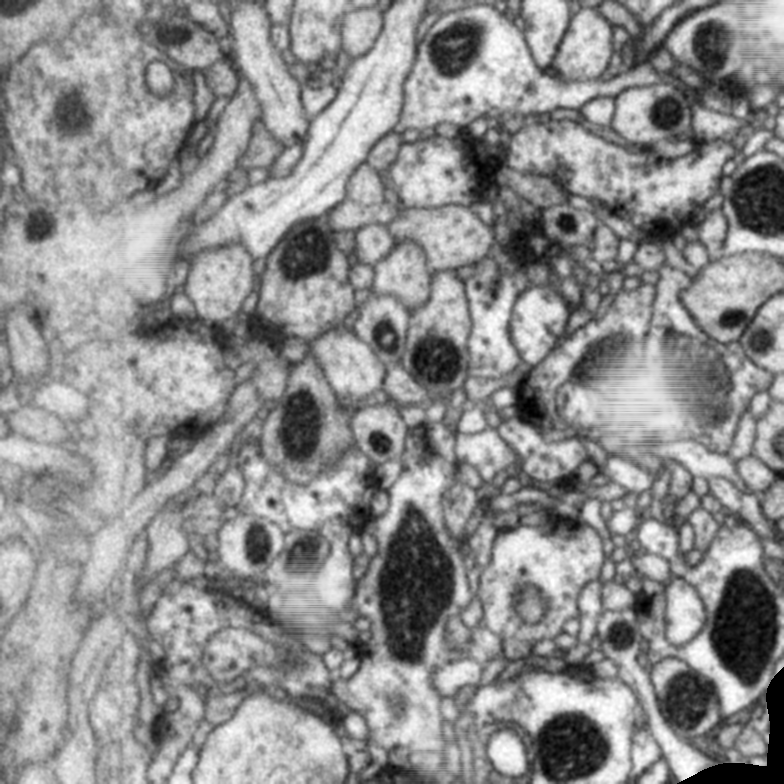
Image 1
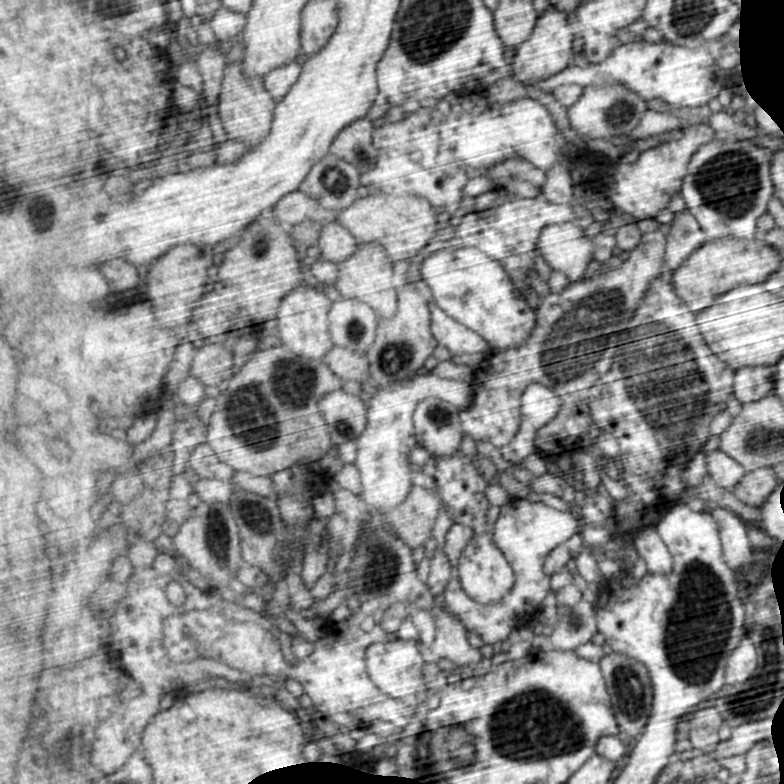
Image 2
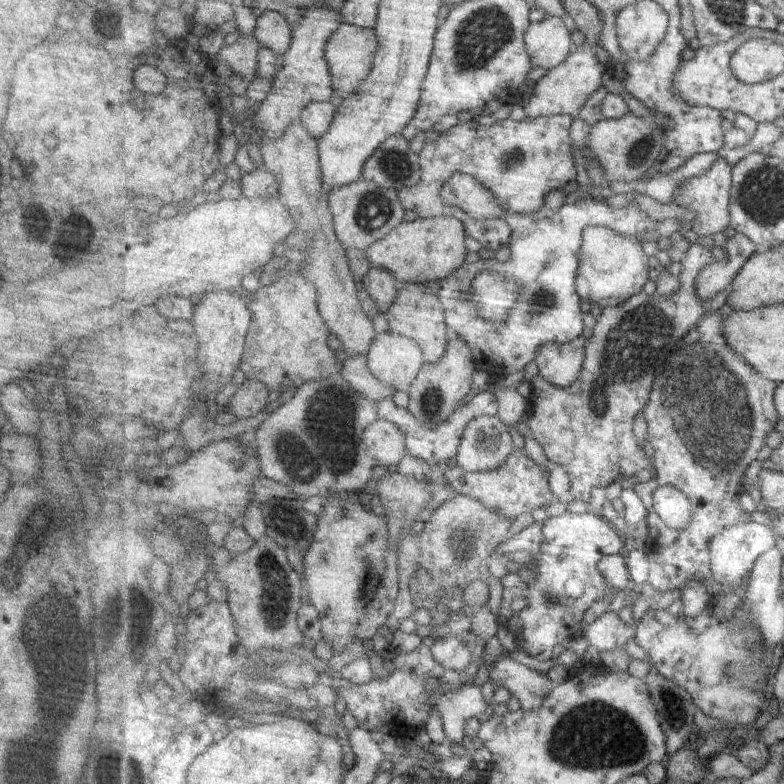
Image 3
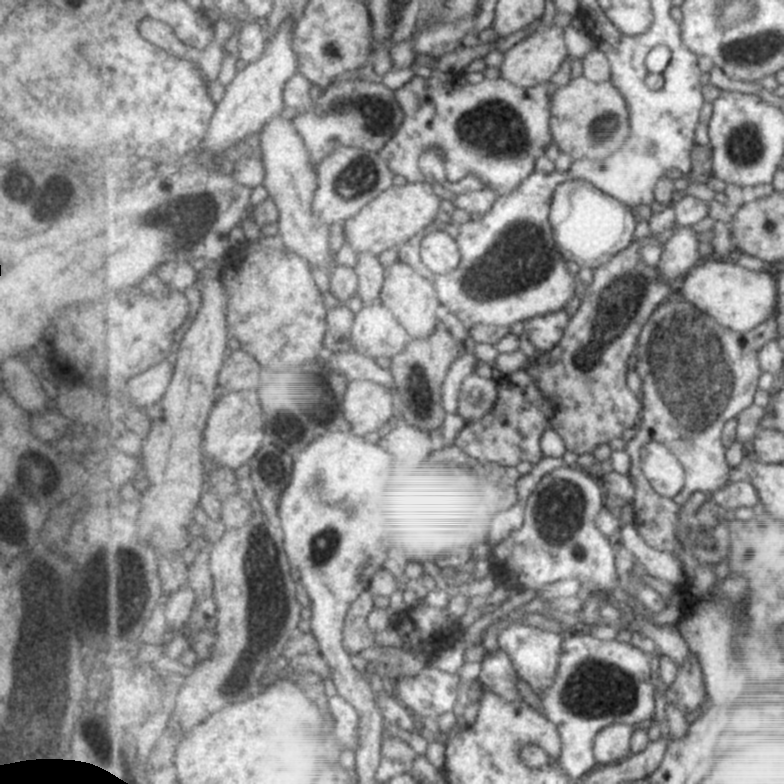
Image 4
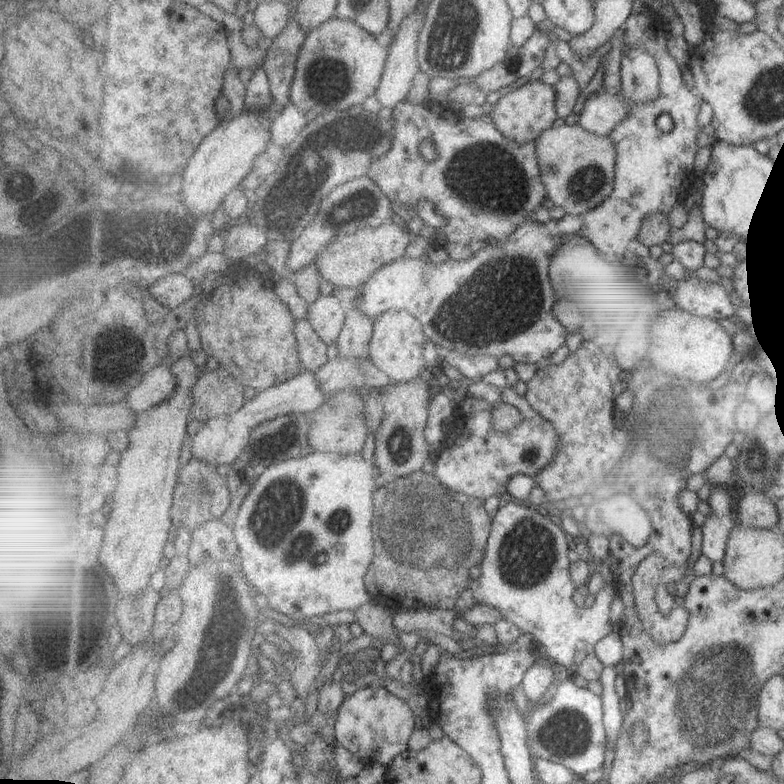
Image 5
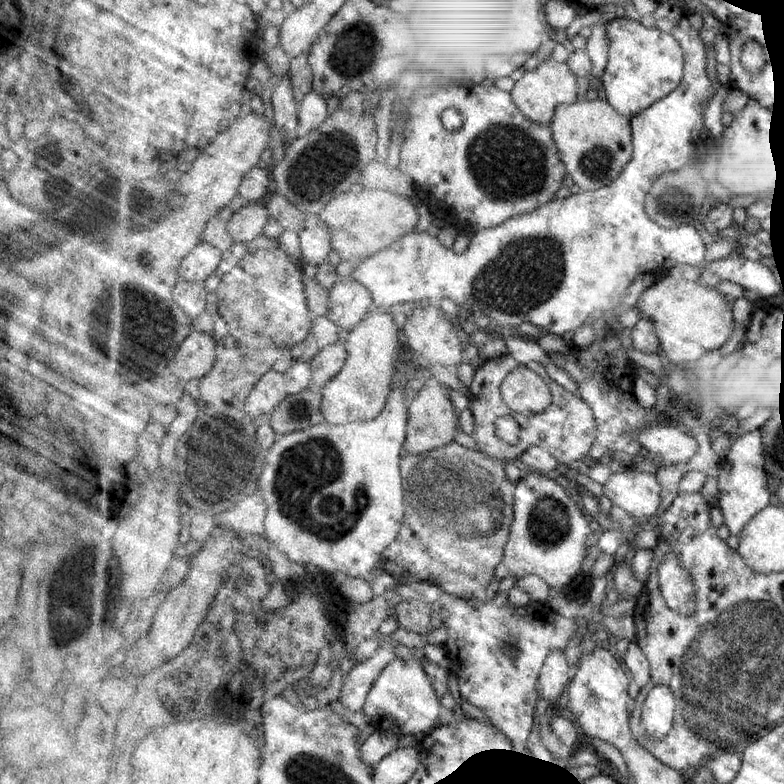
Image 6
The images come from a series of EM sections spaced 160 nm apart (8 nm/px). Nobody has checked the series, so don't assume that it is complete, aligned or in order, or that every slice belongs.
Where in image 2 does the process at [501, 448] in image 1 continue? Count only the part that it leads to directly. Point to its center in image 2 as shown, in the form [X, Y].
[578, 334]

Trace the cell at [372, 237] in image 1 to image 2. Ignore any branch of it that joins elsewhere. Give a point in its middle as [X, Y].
[337, 244]

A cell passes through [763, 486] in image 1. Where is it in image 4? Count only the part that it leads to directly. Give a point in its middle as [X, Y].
[772, 446]

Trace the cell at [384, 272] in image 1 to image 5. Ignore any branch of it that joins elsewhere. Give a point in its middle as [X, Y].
[399, 342]

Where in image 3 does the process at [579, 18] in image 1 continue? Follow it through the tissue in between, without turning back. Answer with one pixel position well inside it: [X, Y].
[563, 91]

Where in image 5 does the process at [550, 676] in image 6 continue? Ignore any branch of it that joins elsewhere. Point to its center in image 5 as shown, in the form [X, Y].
[538, 682]

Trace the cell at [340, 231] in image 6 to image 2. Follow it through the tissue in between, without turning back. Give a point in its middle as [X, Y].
[405, 224]

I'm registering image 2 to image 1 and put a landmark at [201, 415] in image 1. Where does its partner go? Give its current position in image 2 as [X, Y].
[160, 392]

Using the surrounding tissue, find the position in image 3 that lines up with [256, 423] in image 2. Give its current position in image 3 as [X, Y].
[298, 444]

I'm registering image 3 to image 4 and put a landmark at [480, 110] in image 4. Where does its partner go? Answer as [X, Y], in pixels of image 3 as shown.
[499, 153]

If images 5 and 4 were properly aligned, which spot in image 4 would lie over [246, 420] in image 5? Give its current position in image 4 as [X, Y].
[269, 400]

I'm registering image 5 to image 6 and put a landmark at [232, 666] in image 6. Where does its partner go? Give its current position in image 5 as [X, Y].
[209, 697]

